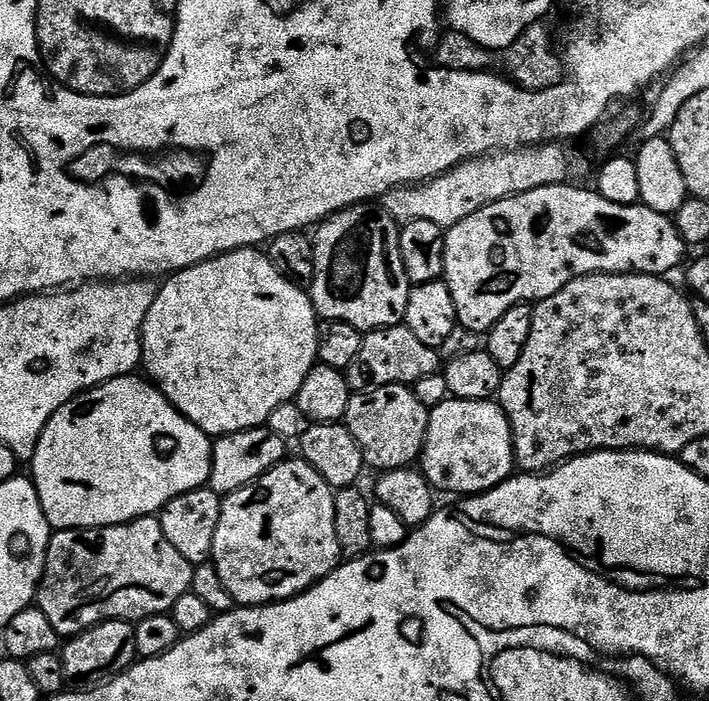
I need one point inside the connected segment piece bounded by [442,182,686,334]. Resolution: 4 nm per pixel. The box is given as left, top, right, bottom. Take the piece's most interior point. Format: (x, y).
(522, 249)

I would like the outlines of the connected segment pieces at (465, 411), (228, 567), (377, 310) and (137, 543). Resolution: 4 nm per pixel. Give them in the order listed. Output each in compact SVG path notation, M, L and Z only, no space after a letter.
M449 398L428 413L424 451L419 471L437 493L453 492L453 497L479 496L497 488L513 475L516 455L512 449L512 427L495 399L457 400Z
M285 458L279 464L275 464L266 474L262 474L254 482L242 486L236 492L223 497L222 514L218 518L218 530L214 530L214 550L212 551L211 563L218 570L218 578L230 590L233 601L240 606L259 606L262 604L274 604L282 600L291 600L312 588L319 580L325 580L331 572L341 563L342 557L338 546L338 534L334 534L334 489L302 458Z
M371 203L356 204L341 212L335 212L315 229L312 236L314 246L314 282L310 289L312 304L321 321L337 320L350 322L359 332L373 332L379 328L393 328L404 324L404 315L413 285L408 281L406 266L402 266L400 249L401 225L389 212L377 210Z
M143 516L105 528L62 528L53 531L52 541L48 544L35 603L42 614L50 618L61 638L71 638L107 620L135 622L154 614L171 613L174 602L192 587L193 567L178 550L174 550L174 546L170 546L156 516Z

